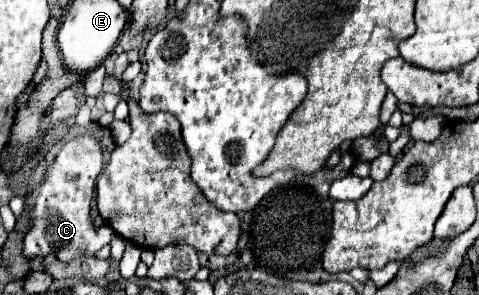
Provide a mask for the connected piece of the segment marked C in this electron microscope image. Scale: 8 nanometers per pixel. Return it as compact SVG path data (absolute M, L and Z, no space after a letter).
M78 136L62 146L36 198L36 206L32 212L32 228L24 238L24 254L28 258L58 254L62 262L70 262L72 258L82 254L94 256L102 246L110 244L112 228L102 226L96 230L90 220L90 202L94 198L96 178L102 168L102 146L94 136Z

